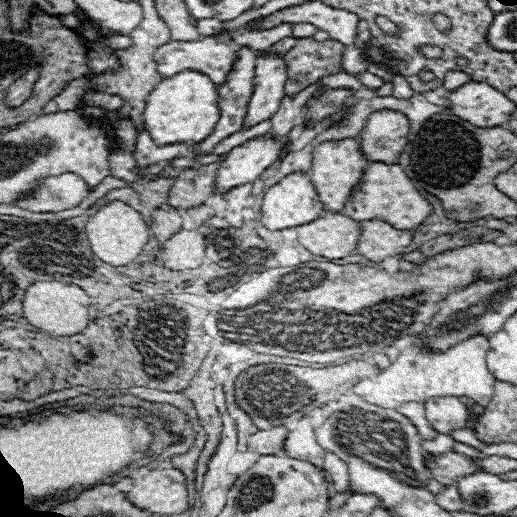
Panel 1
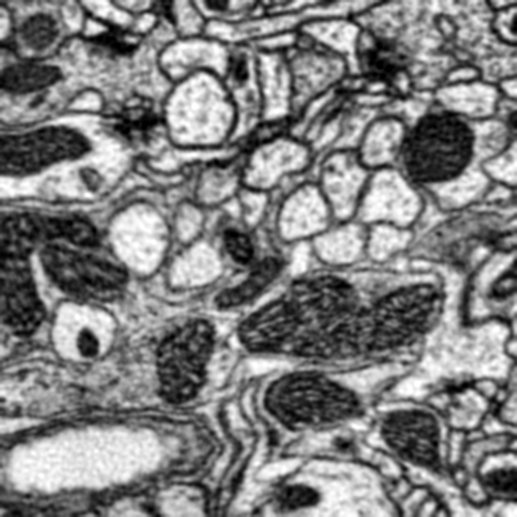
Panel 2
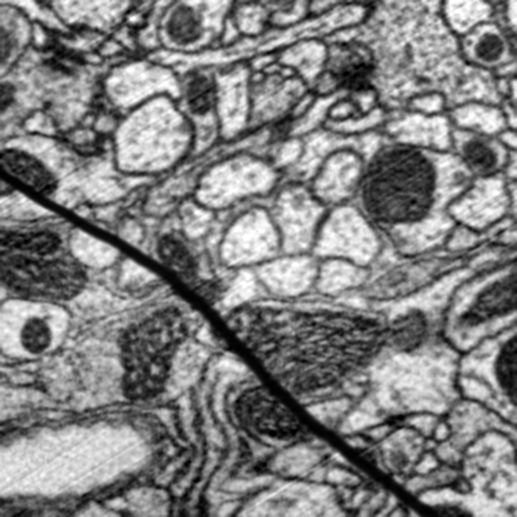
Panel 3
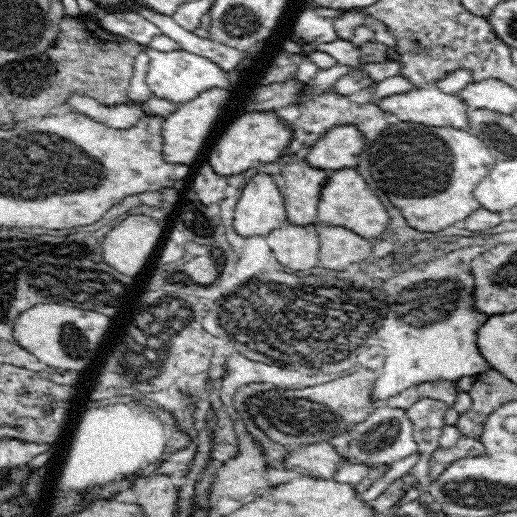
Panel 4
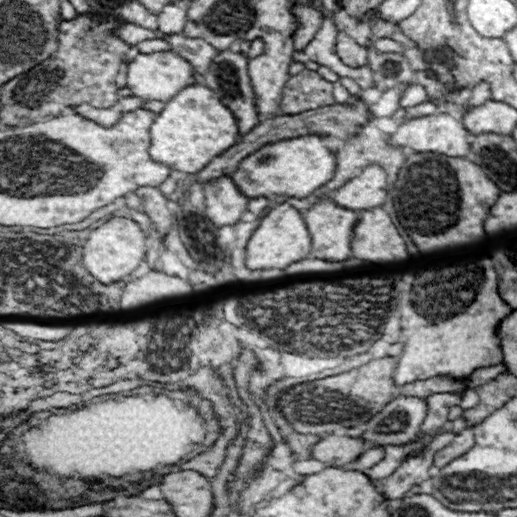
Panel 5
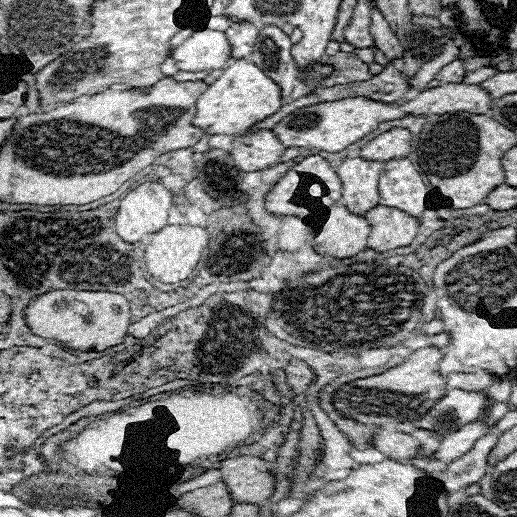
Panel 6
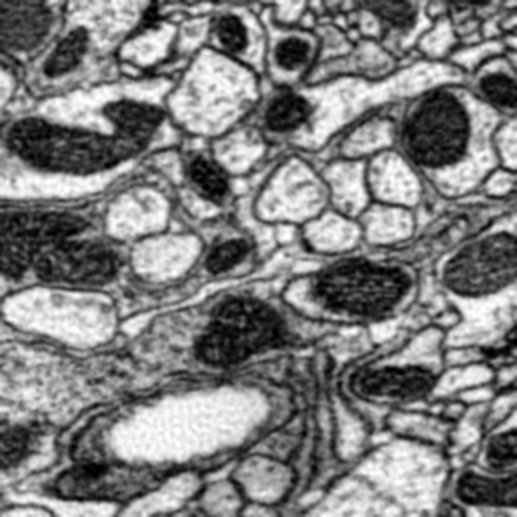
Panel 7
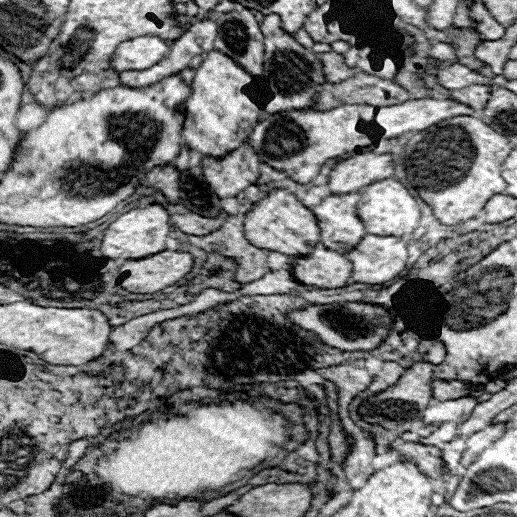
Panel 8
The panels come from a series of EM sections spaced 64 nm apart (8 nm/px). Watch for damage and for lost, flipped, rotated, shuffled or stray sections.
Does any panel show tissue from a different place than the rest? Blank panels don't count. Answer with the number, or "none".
none

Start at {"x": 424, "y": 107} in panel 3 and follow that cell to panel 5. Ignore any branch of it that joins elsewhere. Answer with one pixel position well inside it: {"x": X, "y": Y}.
{"x": 483, "y": 93}

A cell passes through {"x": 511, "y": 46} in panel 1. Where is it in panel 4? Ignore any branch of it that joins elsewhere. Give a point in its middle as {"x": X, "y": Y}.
{"x": 516, "y": 25}

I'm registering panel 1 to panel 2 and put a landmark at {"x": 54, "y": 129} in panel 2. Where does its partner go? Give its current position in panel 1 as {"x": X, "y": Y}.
{"x": 38, "y": 128}

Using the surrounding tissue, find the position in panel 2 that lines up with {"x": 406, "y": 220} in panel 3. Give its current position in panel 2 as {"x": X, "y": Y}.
{"x": 442, "y": 179}

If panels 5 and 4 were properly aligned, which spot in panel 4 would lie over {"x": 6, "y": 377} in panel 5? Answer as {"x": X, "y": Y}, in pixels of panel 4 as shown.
{"x": 39, "y": 410}

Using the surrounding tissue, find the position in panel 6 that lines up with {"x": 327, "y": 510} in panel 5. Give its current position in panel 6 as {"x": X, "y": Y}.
{"x": 373, "y": 499}

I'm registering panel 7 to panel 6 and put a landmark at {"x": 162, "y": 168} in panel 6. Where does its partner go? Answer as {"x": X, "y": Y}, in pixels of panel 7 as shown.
{"x": 151, "y": 173}

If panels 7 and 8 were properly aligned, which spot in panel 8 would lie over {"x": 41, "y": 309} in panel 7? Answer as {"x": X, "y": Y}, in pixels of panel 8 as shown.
{"x": 25, "y": 324}

